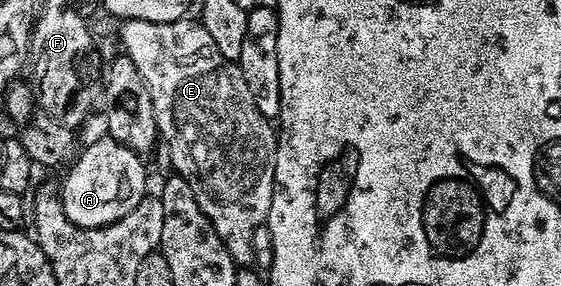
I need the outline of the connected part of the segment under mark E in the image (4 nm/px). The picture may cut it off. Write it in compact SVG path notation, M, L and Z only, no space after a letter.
M184 18L173 22L123 20L121 26L123 26L123 29L120 30L119 36L123 39L122 51L133 62L133 66L137 66L137 70L141 70L141 78L145 78L145 86L149 86L149 98L153 102L155 127L162 143L163 140L167 143L167 156L171 159L172 166L175 167L172 169L181 178L185 178L185 182L189 182L189 190L193 190L193 198L197 202L197 206L201 206L201 210L209 218L213 230L217 230L217 238L221 238L221 242L225 242L225 250L229 250L229 254L235 259L236 265L250 265L253 261L253 230L257 230L257 226L266 224L273 190L275 189L277 132L272 121L266 120L261 114L261 110L257 110L257 102L253 102L253 94L249 94L249 86L245 86L245 78L241 78L238 63L225 58L225 54L221 54L221 50L217 50L213 38L209 38L209 30L205 30L198 19Z

